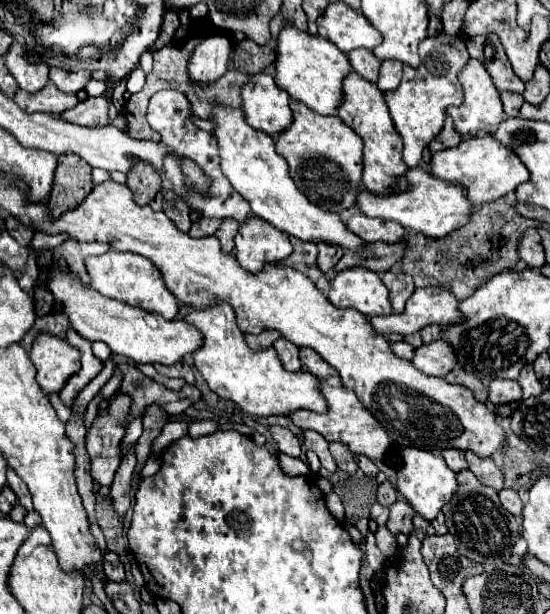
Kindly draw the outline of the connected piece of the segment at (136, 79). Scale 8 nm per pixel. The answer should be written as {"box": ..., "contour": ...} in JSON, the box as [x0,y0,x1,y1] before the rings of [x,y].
{"box":[127,69,145,93],"contour":[[[141,69],[131,71],[131,75],[127,77],[127,91],[129,93],[137,93],[143,85],[145,85],[145,73]]]}

